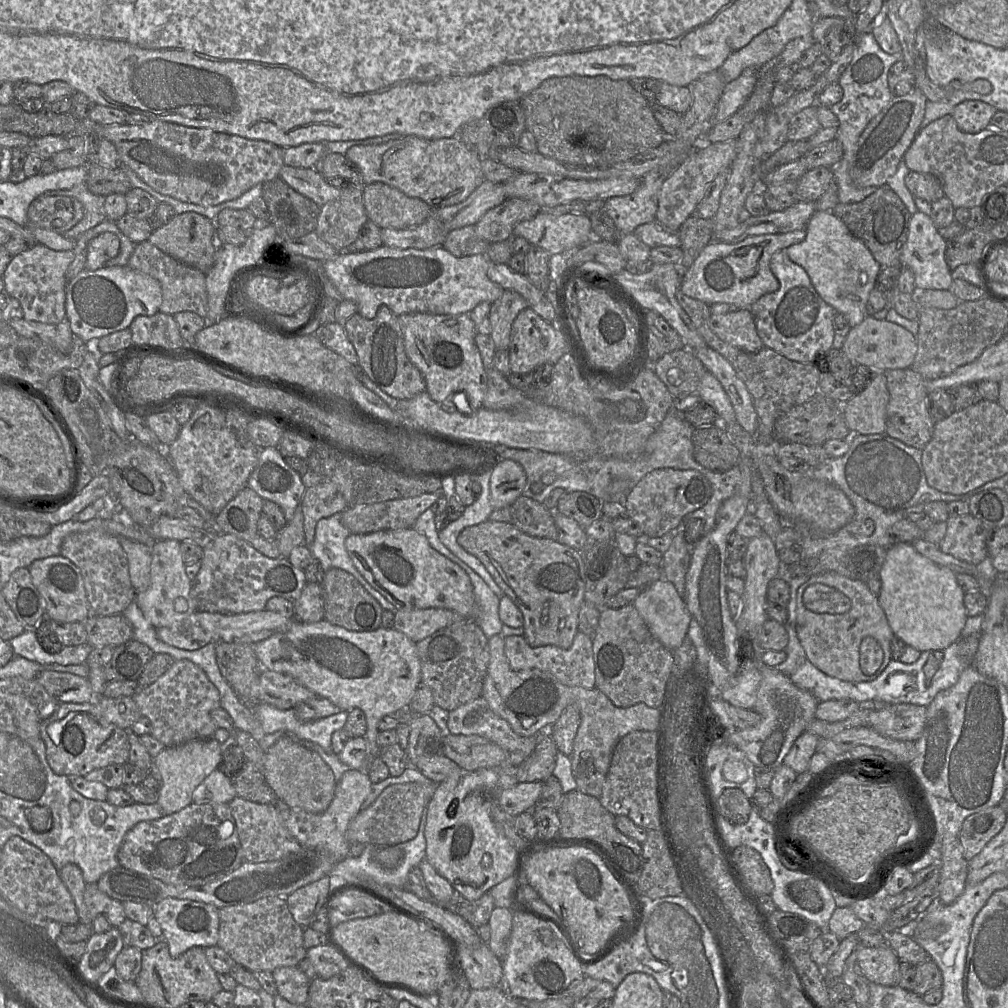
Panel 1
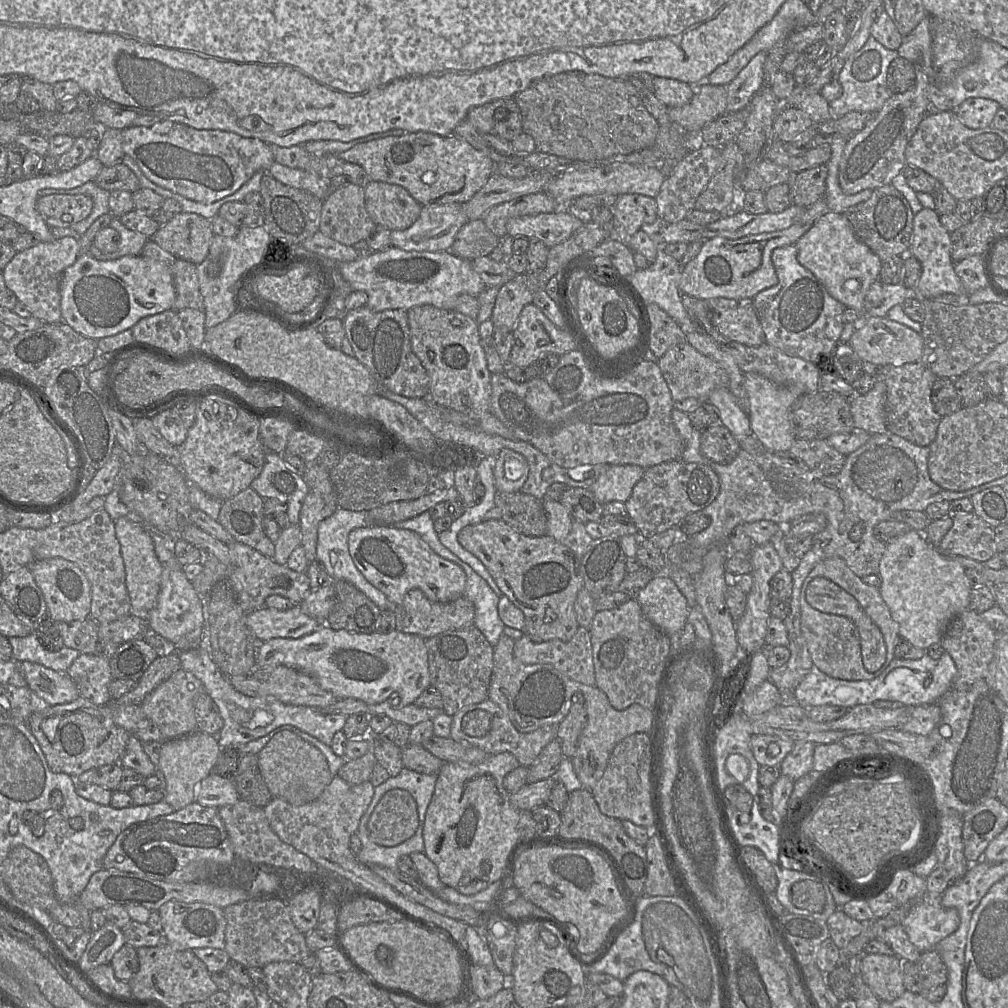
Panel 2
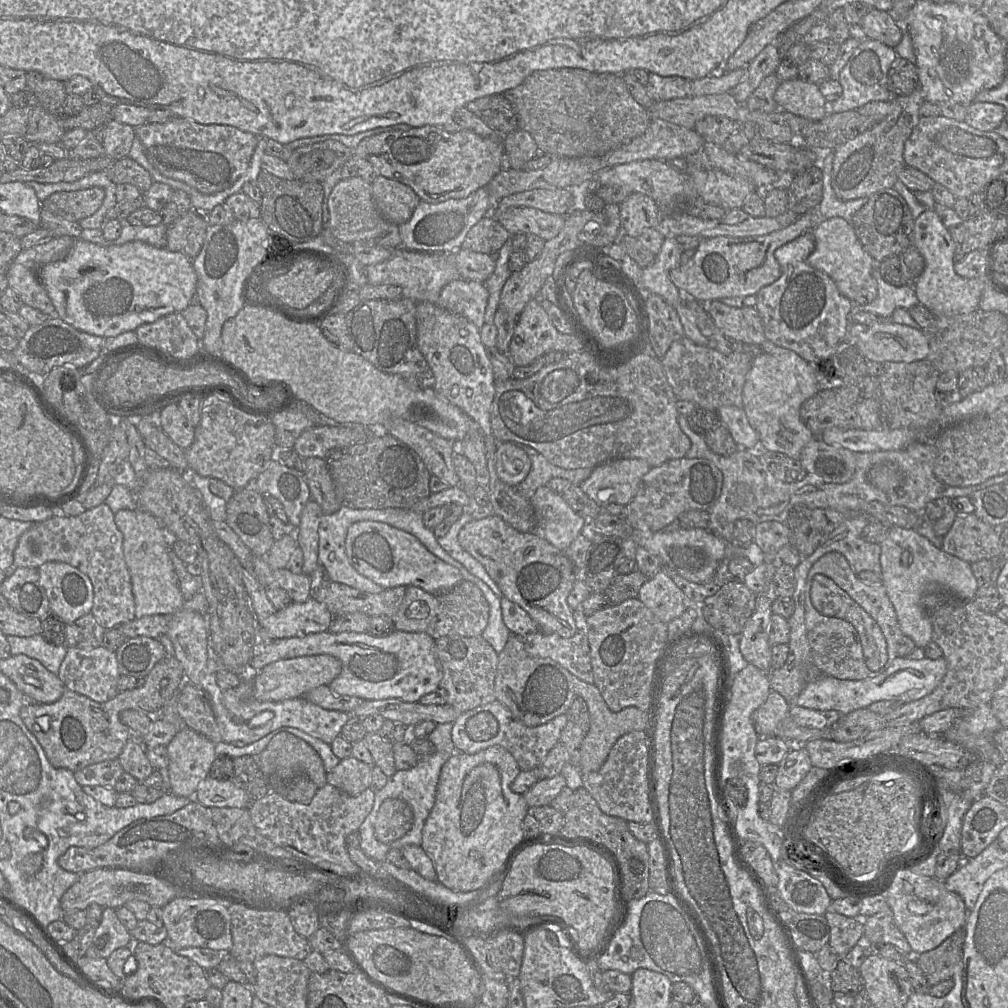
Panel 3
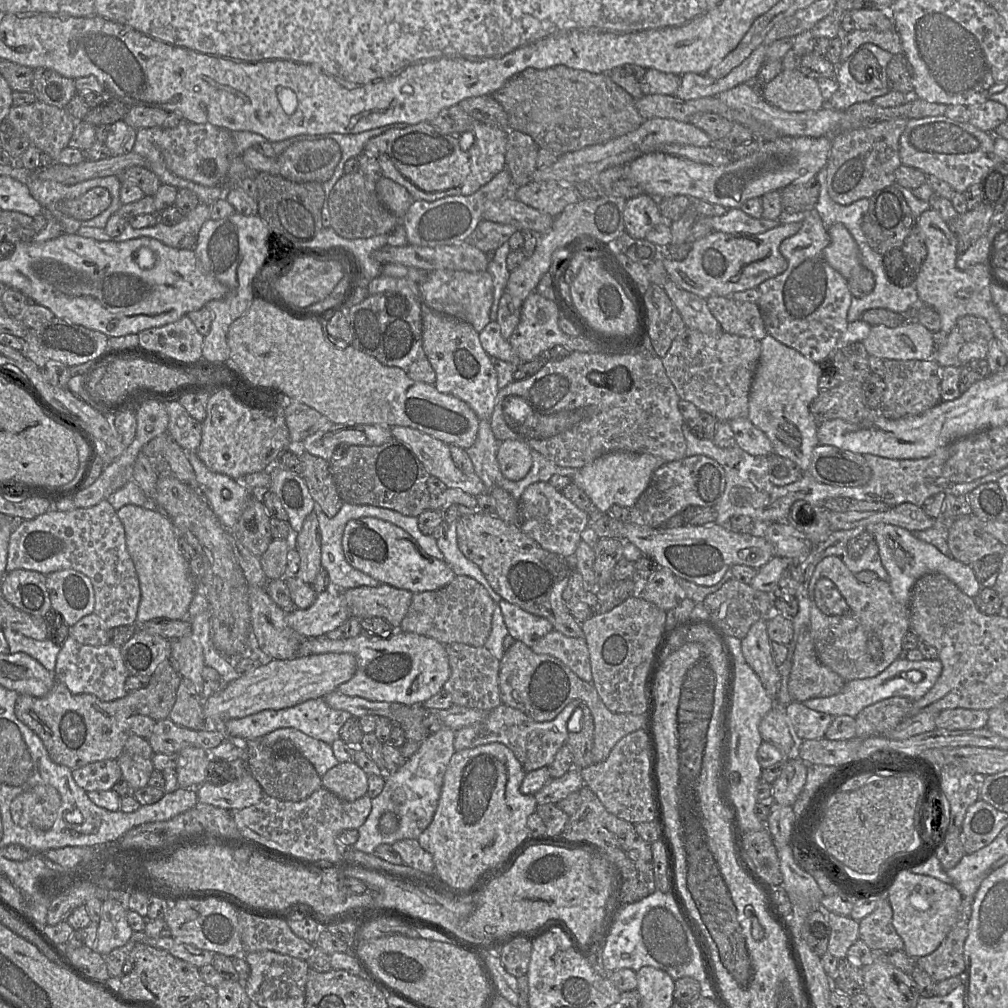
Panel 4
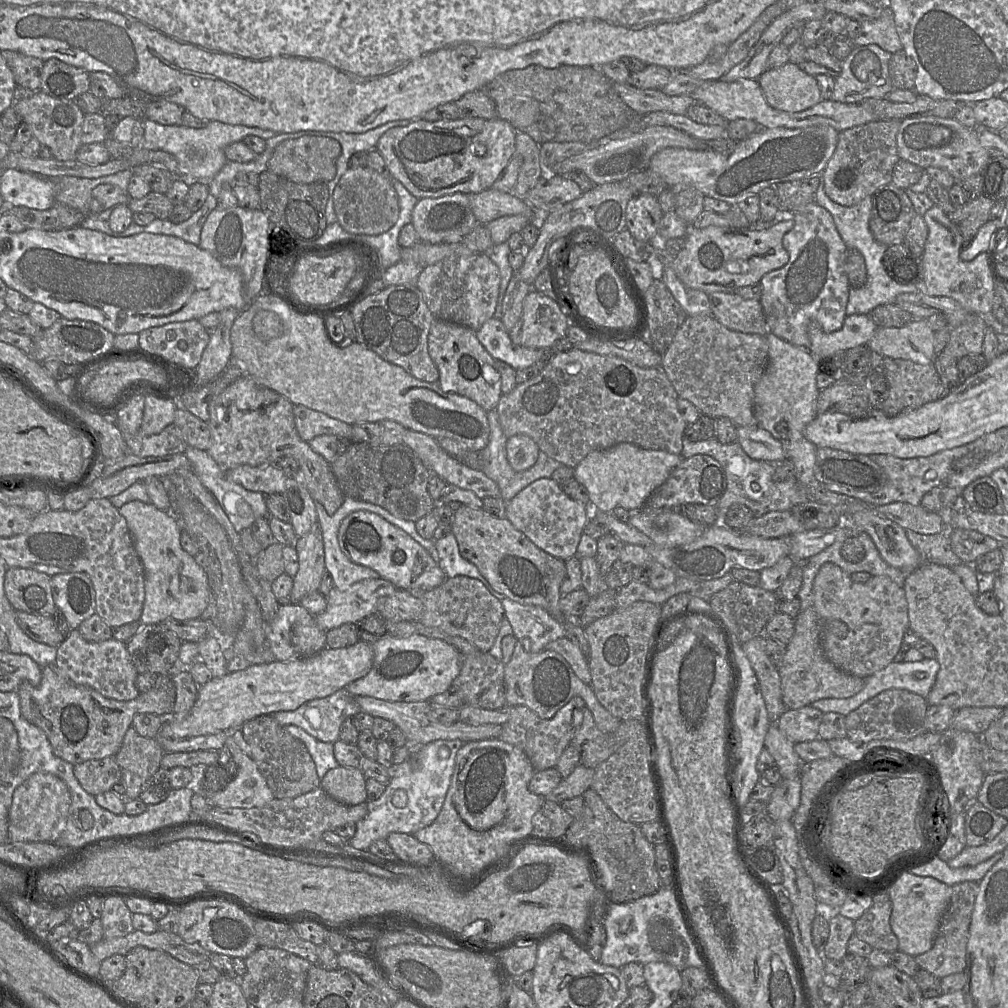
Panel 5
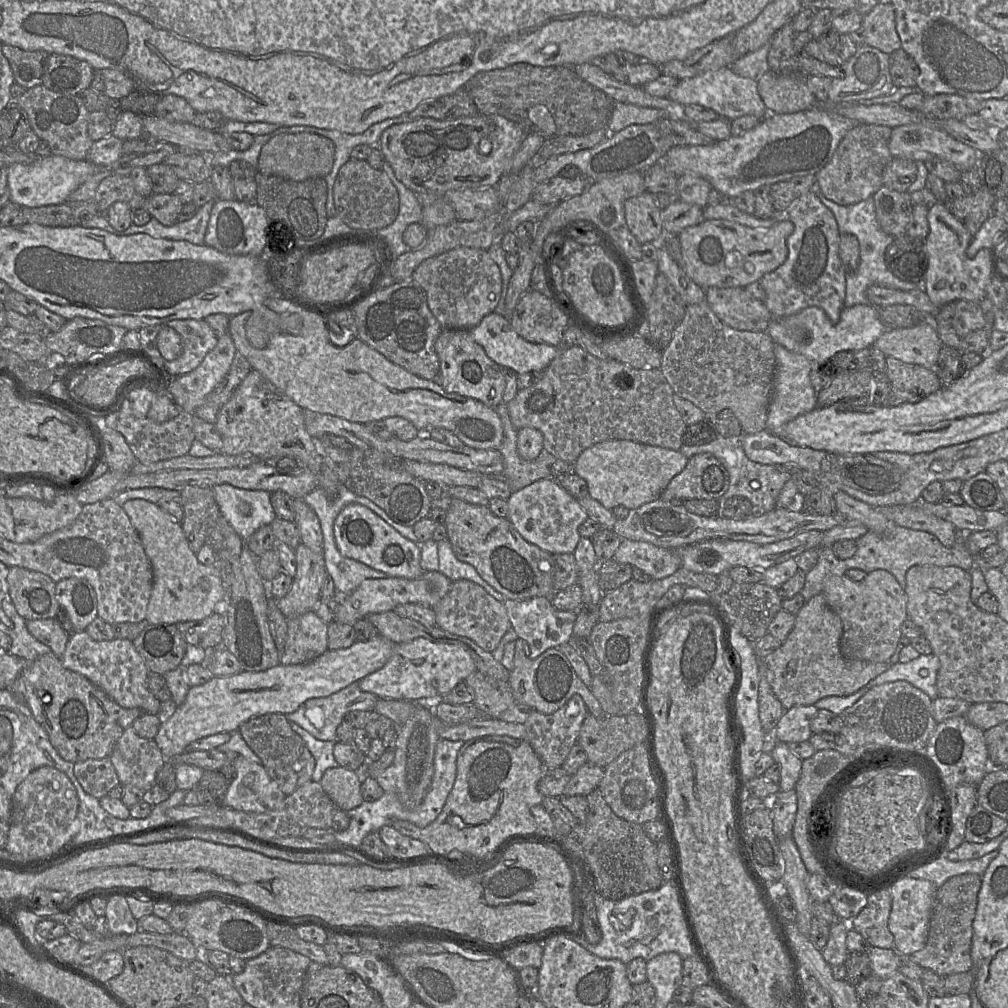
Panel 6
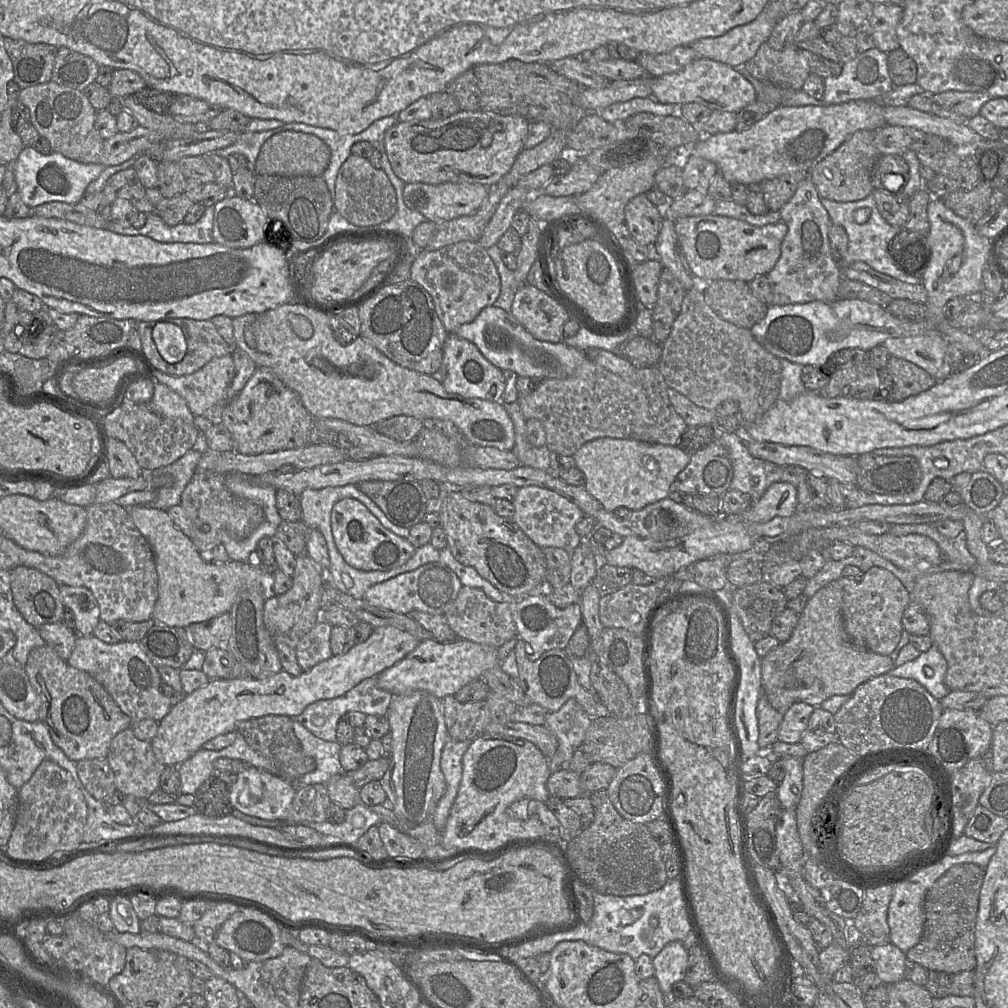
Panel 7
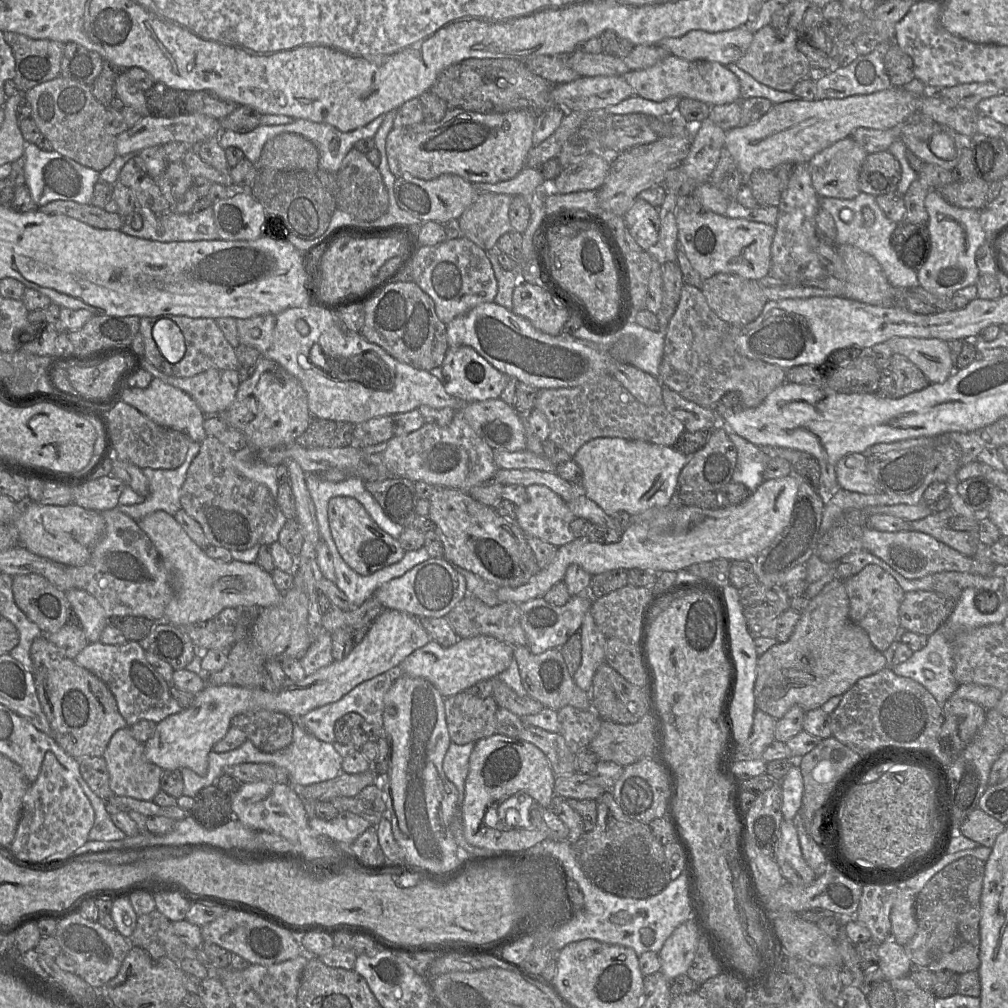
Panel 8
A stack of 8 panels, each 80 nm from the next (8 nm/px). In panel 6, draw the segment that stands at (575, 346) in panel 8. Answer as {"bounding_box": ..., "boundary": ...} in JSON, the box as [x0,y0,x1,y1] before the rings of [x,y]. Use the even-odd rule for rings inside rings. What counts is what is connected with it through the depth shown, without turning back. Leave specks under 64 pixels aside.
{"bounding_box":[469,312,559,374],"boundary":[[[495,312],[486,315],[477,326],[469,331],[490,359],[500,366],[514,370],[517,374],[543,372],[559,352],[558,347],[532,343],[523,339],[514,331],[508,317]]]}

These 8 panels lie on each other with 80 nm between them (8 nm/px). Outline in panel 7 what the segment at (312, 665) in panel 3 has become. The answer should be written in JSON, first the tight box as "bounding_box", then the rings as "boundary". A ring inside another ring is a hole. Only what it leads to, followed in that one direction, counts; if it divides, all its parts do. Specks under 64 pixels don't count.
{"bounding_box":[150,627,419,766],"boundary":[[[379,627],[373,629],[366,641],[355,644],[346,654],[332,655],[329,659],[318,663],[308,671],[302,672],[299,676],[292,676],[281,670],[265,679],[245,677],[210,680],[206,686],[196,689],[191,694],[186,695],[181,702],[172,706],[169,713],[159,721],[157,734],[150,741],[155,757],[164,766],[179,766],[198,752],[206,742],[219,735],[236,731],[236,726],[241,721],[266,715],[285,715],[290,718],[298,716],[308,705],[319,700],[342,696],[361,681],[377,676],[413,651],[418,643],[419,641],[410,633],[397,627]]]}

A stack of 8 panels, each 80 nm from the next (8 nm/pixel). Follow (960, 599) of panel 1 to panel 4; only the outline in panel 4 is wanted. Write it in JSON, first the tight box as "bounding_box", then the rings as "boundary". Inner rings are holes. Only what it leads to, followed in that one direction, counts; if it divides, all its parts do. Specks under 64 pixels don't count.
{"bounding_box":[865,523,982,607],"boundary":[[[885,523],[867,525],[865,530],[873,535],[874,541],[877,543],[881,562],[889,575],[892,593],[902,605],[908,607],[916,581],[922,576],[931,573],[946,576],[969,597],[974,598],[980,592],[982,587],[971,565],[944,555],[934,545],[916,538],[911,531]]]}

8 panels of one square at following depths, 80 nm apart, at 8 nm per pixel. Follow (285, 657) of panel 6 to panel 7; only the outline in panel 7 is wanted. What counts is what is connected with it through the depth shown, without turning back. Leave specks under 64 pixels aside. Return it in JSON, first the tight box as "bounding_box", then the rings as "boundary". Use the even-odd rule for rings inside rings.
{"bounding_box":[296,619,333,672],"boundary":[[[320,619],[310,631],[297,641],[296,657],[303,672],[333,655],[330,647],[331,629],[330,623]]]}

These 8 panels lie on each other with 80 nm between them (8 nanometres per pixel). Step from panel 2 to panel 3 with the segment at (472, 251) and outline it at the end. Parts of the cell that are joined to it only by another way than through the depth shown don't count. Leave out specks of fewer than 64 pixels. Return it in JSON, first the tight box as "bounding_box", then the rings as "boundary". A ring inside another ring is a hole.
{"bounding_box":[461,214,510,255],"boundary":[[[487,214],[468,231],[461,248],[489,255],[498,252],[510,236],[491,214]]]}

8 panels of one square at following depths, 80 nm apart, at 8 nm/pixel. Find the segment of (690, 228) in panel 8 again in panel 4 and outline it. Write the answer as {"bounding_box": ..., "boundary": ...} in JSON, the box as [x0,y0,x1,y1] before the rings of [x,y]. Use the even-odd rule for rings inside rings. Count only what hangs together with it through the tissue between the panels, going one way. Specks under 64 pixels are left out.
{"bounding_box":[664,221,801,299],"boundary":[[[801,221],[782,223],[760,234],[727,234],[712,230],[692,244],[685,259],[675,260],[665,256],[664,266],[668,278],[680,288],[705,299],[757,288],[787,269],[788,263],[780,252],[780,244],[795,235],[801,226]]]}

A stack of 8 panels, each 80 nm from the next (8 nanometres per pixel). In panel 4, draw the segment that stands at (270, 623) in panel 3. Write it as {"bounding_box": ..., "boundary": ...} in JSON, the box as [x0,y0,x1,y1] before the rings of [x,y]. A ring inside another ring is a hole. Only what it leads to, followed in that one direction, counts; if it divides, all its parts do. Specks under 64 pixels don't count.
{"bounding_box":[287,587,351,638],"boundary":[[[335,587],[328,588],[317,594],[309,608],[287,610],[287,624],[306,638],[326,635],[351,617],[342,591]]]}

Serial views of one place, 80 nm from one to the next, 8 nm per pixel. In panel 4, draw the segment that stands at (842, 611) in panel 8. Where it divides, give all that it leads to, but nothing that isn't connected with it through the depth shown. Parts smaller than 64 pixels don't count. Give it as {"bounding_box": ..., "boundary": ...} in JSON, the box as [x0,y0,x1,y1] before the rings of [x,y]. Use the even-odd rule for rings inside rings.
{"bounding_box":[788,630,846,701],"boundary":[[[810,630],[803,632],[794,648],[788,690],[793,701],[829,697],[843,689],[846,680],[822,665],[815,652]]]}

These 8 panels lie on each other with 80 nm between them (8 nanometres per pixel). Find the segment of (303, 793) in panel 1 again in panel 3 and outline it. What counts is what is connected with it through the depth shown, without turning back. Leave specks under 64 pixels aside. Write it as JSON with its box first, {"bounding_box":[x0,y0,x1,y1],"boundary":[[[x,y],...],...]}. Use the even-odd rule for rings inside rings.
{"bounding_box":[257,732,327,788],"boundary":[[[289,732],[274,736],[257,758],[266,778],[293,778],[302,774],[318,788],[327,784],[327,773],[320,755],[307,742]]]}

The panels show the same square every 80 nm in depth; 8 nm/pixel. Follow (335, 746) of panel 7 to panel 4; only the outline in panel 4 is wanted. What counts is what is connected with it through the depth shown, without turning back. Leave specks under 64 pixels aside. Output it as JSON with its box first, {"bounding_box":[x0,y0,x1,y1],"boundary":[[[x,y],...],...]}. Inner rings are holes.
{"bounding_box":[261,728,339,778],"boundary":[[[278,728],[264,735],[261,740],[267,746],[273,746],[279,740],[289,740],[314,766],[321,778],[339,763],[333,754],[331,744],[317,740],[295,728]]]}

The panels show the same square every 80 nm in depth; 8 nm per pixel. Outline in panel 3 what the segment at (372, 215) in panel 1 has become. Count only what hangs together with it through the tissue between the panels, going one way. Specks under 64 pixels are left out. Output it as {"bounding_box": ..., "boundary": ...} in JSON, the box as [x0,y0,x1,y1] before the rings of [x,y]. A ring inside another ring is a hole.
{"bounding_box":[371,175,421,225],"boundary":[[[378,175],[371,186],[379,213],[394,225],[407,222],[421,201],[411,187],[384,176]]]}

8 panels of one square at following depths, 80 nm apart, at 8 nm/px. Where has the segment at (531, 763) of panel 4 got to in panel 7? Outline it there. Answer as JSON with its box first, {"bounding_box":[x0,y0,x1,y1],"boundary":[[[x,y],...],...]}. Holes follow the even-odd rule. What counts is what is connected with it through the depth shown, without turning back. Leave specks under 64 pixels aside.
{"bounding_box":[544,698,592,773],"boundary":[[[573,698],[557,712],[547,714],[544,726],[558,739],[557,751],[551,759],[548,759],[550,773],[567,769],[574,752],[583,744],[591,721],[592,717]]]}

